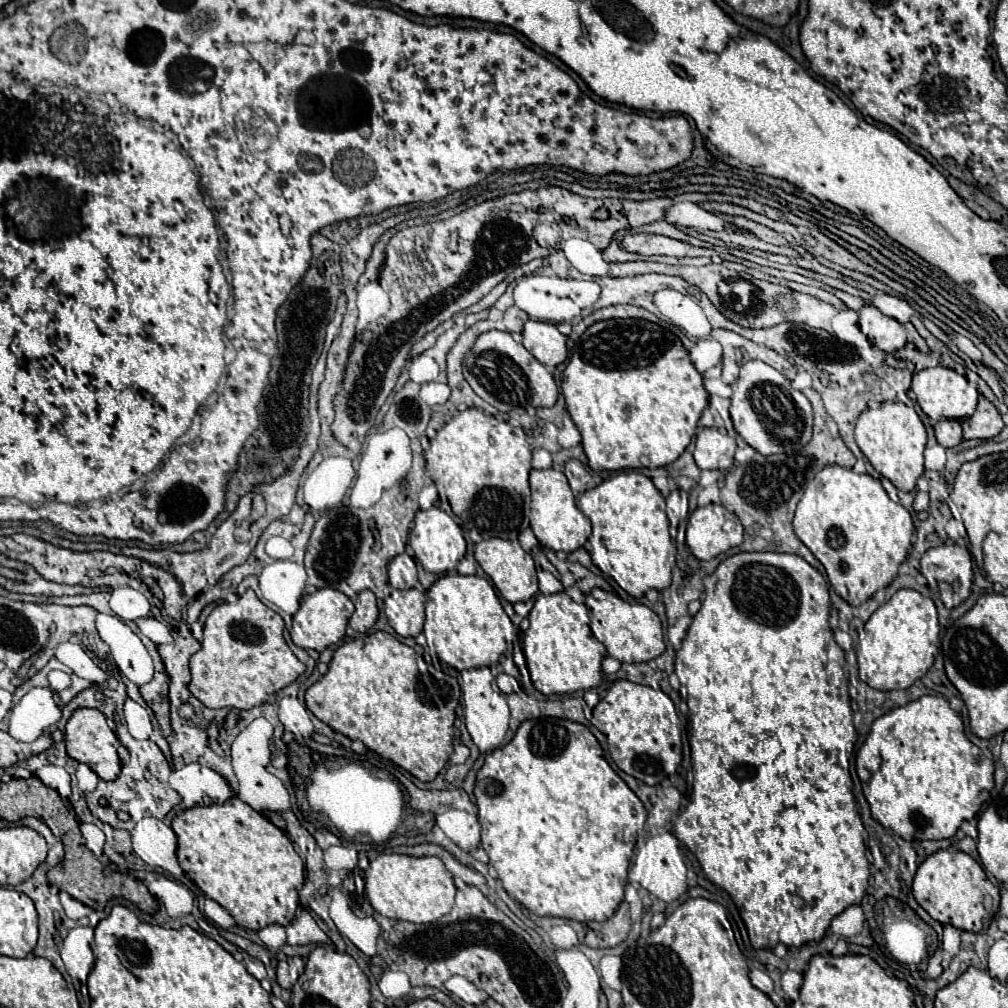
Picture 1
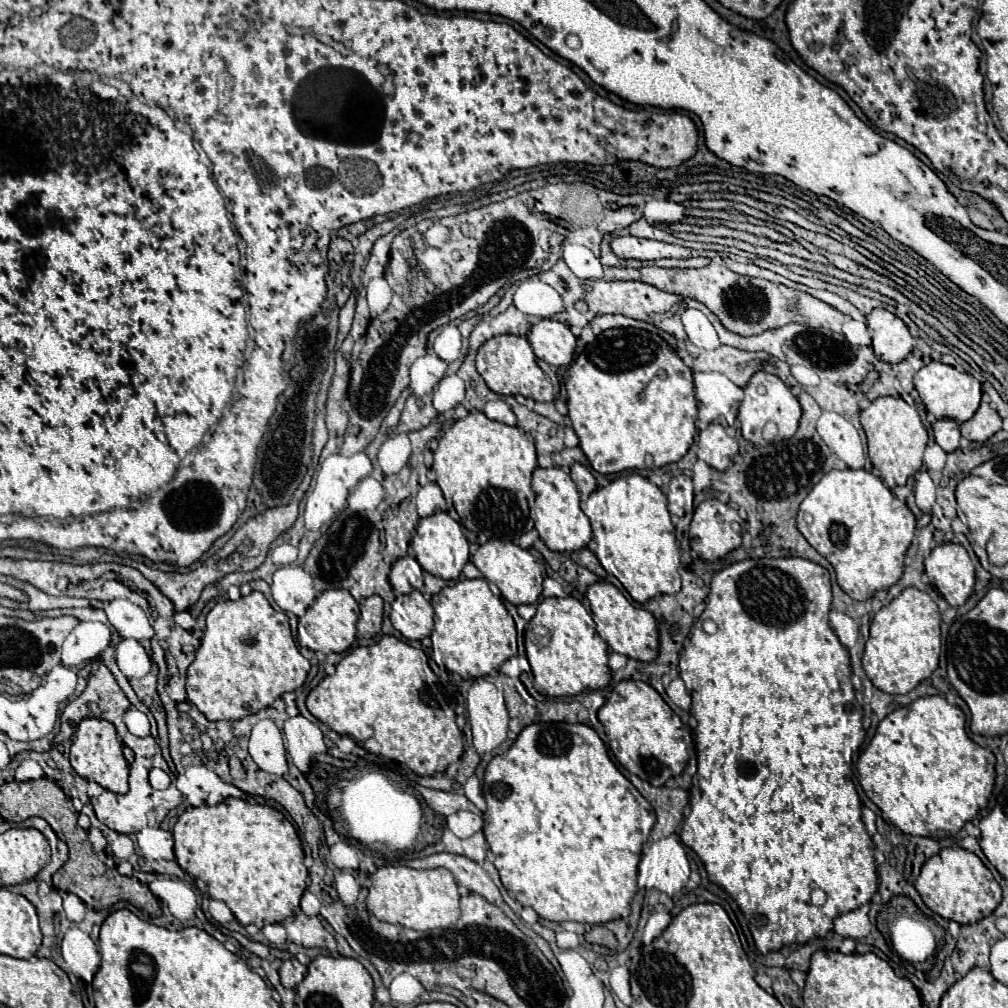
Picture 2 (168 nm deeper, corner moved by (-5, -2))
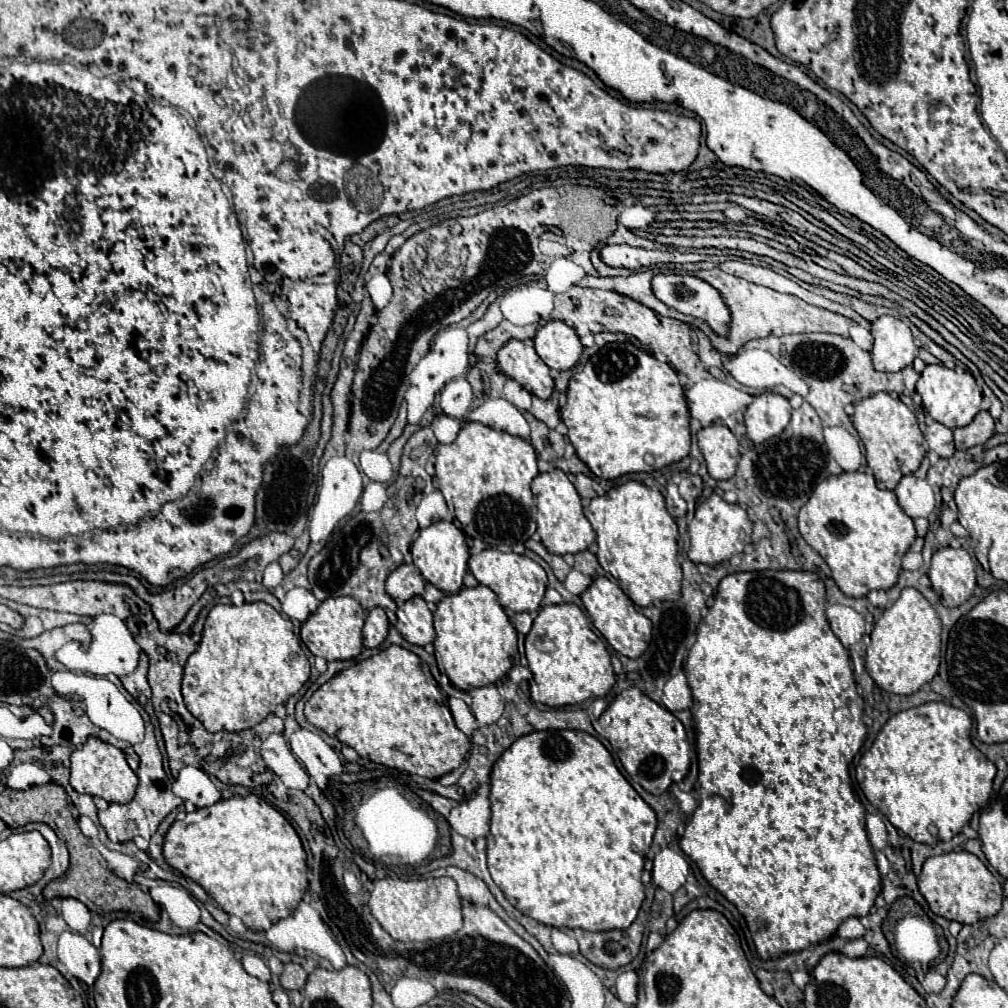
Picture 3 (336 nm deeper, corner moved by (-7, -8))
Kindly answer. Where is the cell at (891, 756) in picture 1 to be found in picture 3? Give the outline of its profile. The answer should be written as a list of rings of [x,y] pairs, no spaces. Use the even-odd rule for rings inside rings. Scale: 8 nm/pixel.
[[[926,702],[894,714],[878,732],[872,748],[860,758],[860,764],[856,766],[858,786],[868,802],[914,842],[950,841],[970,822],[976,810],[986,806],[996,776],[996,766],[970,742],[970,730],[970,716],[944,702]]]

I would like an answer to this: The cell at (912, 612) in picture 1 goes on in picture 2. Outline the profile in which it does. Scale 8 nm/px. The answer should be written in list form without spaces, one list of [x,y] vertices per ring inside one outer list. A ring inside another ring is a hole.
[[[906,588],[884,606],[870,624],[870,638],[862,666],[870,682],[888,694],[908,694],[938,668],[940,654],[940,612],[936,602],[918,588]]]

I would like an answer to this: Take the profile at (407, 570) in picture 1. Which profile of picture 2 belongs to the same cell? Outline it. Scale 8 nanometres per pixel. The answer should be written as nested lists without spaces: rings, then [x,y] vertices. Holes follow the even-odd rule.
[[[412,556],[398,558],[392,564],[388,580],[390,580],[394,592],[398,592],[398,594],[410,594],[412,590],[420,590],[424,586],[422,568],[416,562],[416,558],[412,558]]]

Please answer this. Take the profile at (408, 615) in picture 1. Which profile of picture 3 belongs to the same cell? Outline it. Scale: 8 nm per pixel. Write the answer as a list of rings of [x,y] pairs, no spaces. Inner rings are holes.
[[[416,596],[412,600],[408,600],[402,606],[402,612],[406,616],[406,620],[400,626],[400,634],[416,646],[426,646],[430,642],[434,642],[436,634],[434,634],[434,626],[432,626],[432,612],[428,610],[424,598]]]

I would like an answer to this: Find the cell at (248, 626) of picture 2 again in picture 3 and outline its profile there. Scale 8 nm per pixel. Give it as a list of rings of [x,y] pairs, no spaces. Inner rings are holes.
[[[216,604],[204,622],[198,650],[184,664],[182,696],[190,714],[198,718],[208,732],[242,732],[260,724],[278,704],[284,704],[292,694],[296,694],[308,676],[310,664],[292,632],[292,622],[284,620],[270,604]]]

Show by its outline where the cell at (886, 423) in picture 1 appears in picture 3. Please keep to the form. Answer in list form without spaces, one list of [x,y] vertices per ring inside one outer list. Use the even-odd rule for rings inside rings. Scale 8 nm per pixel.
[[[886,392],[870,394],[854,404],[852,424],[866,448],[868,468],[872,470],[876,484],[880,488],[892,490],[892,486],[896,486],[896,482],[900,482],[900,478],[904,474],[912,474],[918,470],[918,466],[926,454],[924,436],[918,428],[916,416],[902,400],[892,398]]]

